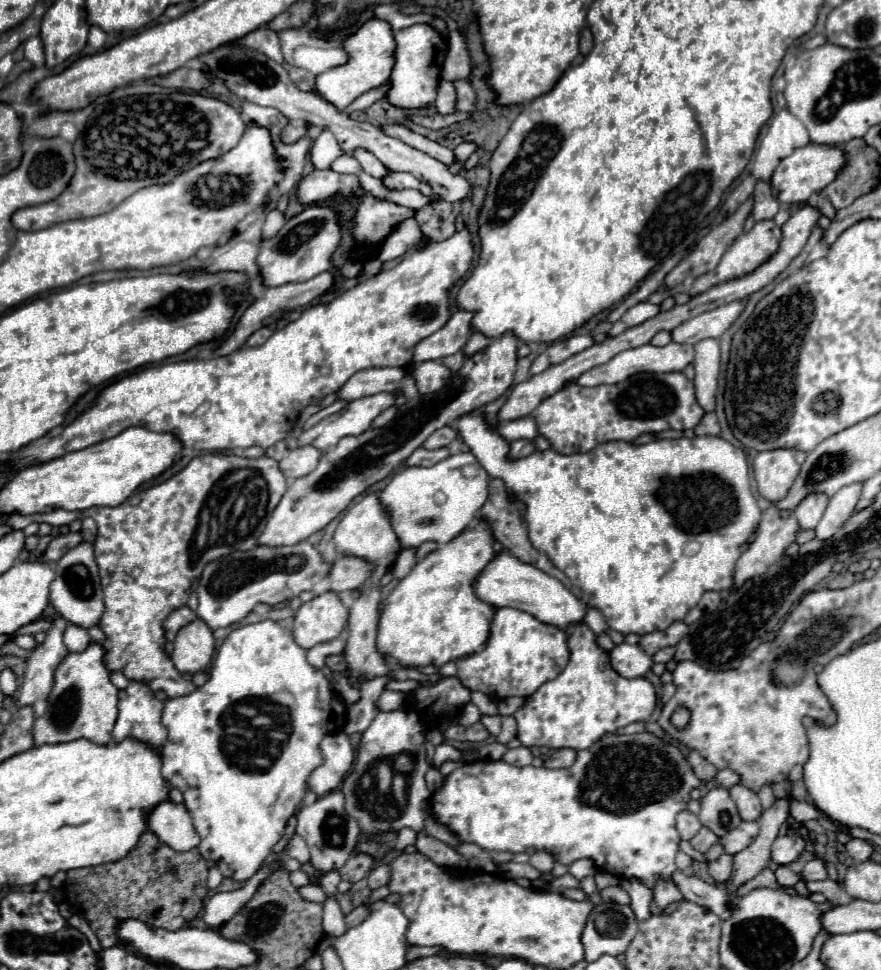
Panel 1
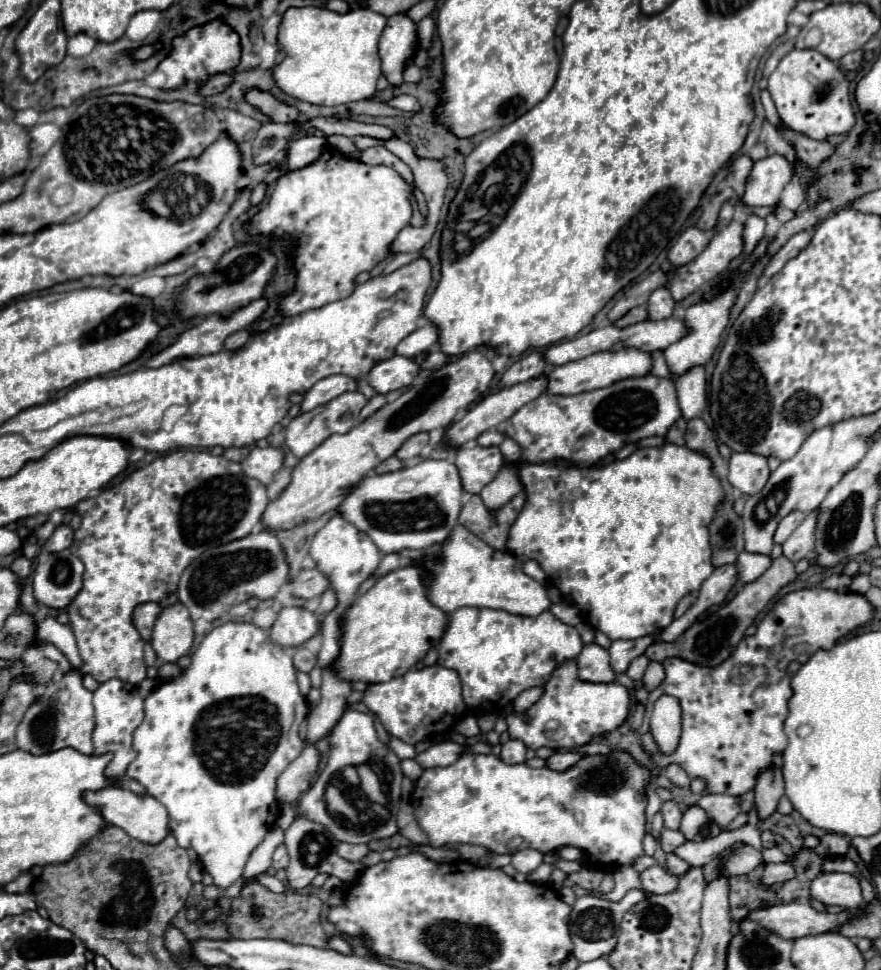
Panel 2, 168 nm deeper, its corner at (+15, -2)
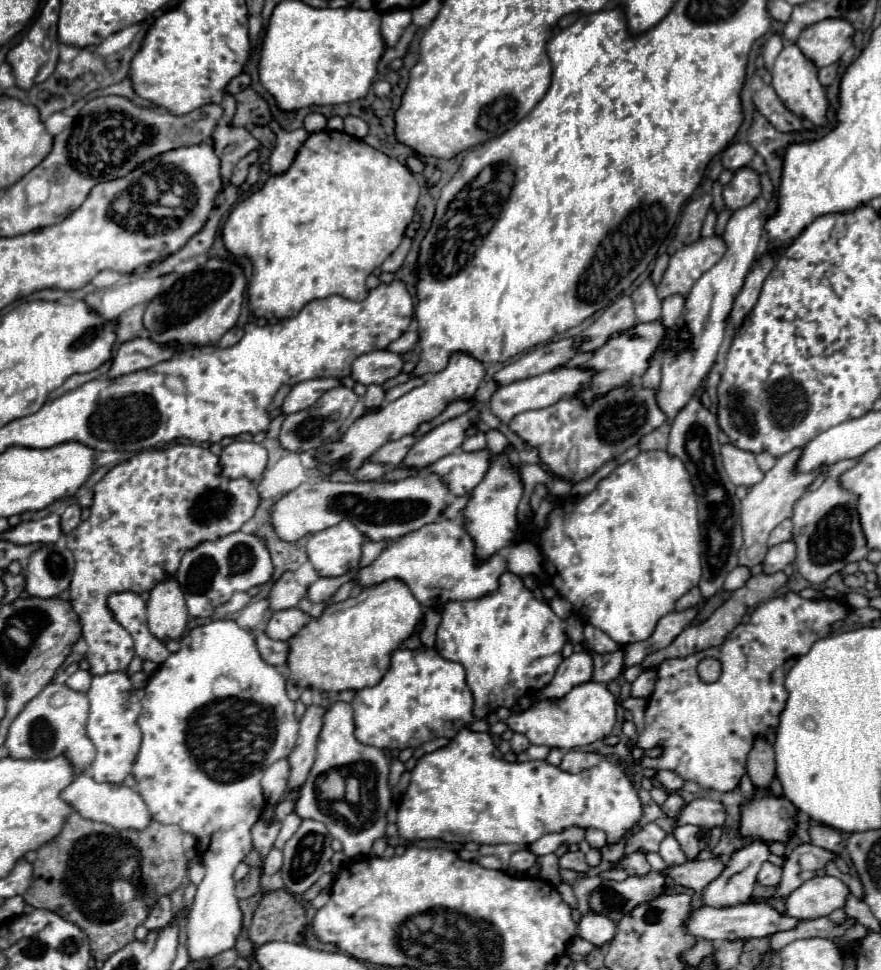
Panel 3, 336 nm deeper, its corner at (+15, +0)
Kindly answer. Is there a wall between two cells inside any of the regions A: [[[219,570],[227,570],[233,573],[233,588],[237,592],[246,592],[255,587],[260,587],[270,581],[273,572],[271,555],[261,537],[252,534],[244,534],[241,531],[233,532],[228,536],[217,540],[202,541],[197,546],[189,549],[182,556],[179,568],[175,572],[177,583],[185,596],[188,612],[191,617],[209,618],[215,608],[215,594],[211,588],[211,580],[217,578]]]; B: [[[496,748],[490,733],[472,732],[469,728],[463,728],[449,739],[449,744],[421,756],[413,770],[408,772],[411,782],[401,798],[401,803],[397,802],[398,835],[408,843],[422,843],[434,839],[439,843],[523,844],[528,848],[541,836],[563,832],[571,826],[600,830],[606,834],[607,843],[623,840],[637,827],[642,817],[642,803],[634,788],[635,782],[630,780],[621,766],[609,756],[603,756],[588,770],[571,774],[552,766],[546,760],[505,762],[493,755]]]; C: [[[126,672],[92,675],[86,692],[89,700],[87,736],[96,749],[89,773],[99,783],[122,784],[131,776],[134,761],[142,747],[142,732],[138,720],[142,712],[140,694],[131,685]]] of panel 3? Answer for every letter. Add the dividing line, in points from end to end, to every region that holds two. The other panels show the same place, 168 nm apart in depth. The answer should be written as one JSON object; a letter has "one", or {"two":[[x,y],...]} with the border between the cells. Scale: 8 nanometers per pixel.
{"A":"one","B":"one","C":"one"}

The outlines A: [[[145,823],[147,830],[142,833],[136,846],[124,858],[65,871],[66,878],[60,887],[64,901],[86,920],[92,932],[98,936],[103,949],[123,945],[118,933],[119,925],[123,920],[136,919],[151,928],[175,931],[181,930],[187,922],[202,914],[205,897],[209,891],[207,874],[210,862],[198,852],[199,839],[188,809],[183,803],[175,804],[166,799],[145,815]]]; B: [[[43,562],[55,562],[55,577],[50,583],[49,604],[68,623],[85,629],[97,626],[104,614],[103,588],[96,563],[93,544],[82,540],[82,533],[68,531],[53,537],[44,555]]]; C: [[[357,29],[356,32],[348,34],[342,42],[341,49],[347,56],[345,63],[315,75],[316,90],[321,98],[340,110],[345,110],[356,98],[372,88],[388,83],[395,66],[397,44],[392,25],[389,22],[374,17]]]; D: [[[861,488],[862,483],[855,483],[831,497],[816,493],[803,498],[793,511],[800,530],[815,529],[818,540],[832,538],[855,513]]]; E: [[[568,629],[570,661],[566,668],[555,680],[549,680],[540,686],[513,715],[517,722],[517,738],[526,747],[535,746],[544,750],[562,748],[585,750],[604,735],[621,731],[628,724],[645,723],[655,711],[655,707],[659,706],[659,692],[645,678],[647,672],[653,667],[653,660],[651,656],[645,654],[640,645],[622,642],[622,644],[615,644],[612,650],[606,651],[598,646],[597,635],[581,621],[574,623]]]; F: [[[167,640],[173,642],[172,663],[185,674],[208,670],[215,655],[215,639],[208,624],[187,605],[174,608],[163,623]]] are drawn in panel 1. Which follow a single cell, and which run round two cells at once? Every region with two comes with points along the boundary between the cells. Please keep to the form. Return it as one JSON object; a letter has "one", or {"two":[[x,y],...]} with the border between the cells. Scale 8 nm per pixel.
{"A":{"two":[[147,830],[177,851],[196,848]]},"B":{"two":[[83,541],[68,549],[55,562]]},"C":"one","D":{"two":[[829,497],[823,513],[815,528]]},"E":{"two":[[608,651],[609,664],[616,672],[628,678],[644,677]]},"F":{"two":[[196,617],[186,623],[175,634],[173,641]]}}

